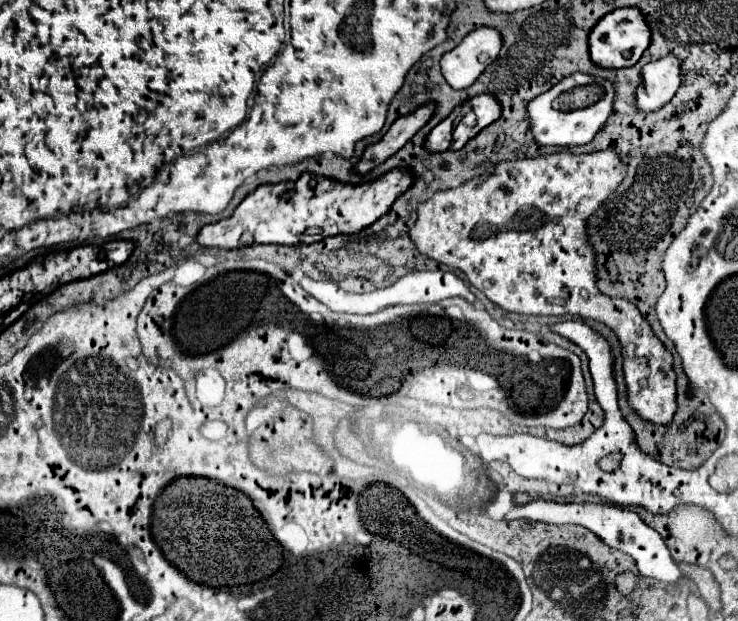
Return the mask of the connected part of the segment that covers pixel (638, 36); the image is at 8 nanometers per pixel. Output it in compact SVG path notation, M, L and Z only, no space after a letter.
M616 8L608 12L590 32L590 60L600 68L626 68L634 66L650 44L650 30L644 16L636 8Z

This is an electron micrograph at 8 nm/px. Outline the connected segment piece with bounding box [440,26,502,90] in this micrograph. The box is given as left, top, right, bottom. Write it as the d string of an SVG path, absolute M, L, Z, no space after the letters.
M476 28L454 50L446 52L440 60L442 76L454 90L468 88L484 72L484 68L498 56L502 38L498 30Z

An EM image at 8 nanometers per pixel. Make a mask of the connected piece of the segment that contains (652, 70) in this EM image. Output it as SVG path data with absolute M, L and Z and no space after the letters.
M660 58L658 62L648 62L642 72L642 84L636 88L636 106L640 112L660 110L664 104L672 100L680 86L680 60L678 58Z

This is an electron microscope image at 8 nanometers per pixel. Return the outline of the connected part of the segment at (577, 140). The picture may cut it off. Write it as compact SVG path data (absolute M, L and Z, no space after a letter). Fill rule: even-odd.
M572 74L568 78L564 78L562 82L558 82L556 86L552 86L548 92L536 96L530 104L528 104L528 118L530 118L530 132L534 134L534 140L538 146L580 146L590 142L596 132L602 128L602 124L606 122L606 118L612 114L612 100L614 100L614 86L608 80L600 80L600 78L592 78L588 74ZM588 84L600 84L604 90L602 100L598 100L596 104L588 106L588 108L580 108L580 110L570 110L570 112L562 112L554 108L554 100L558 96L562 96L564 92L572 92L574 88L580 86L588 86Z

